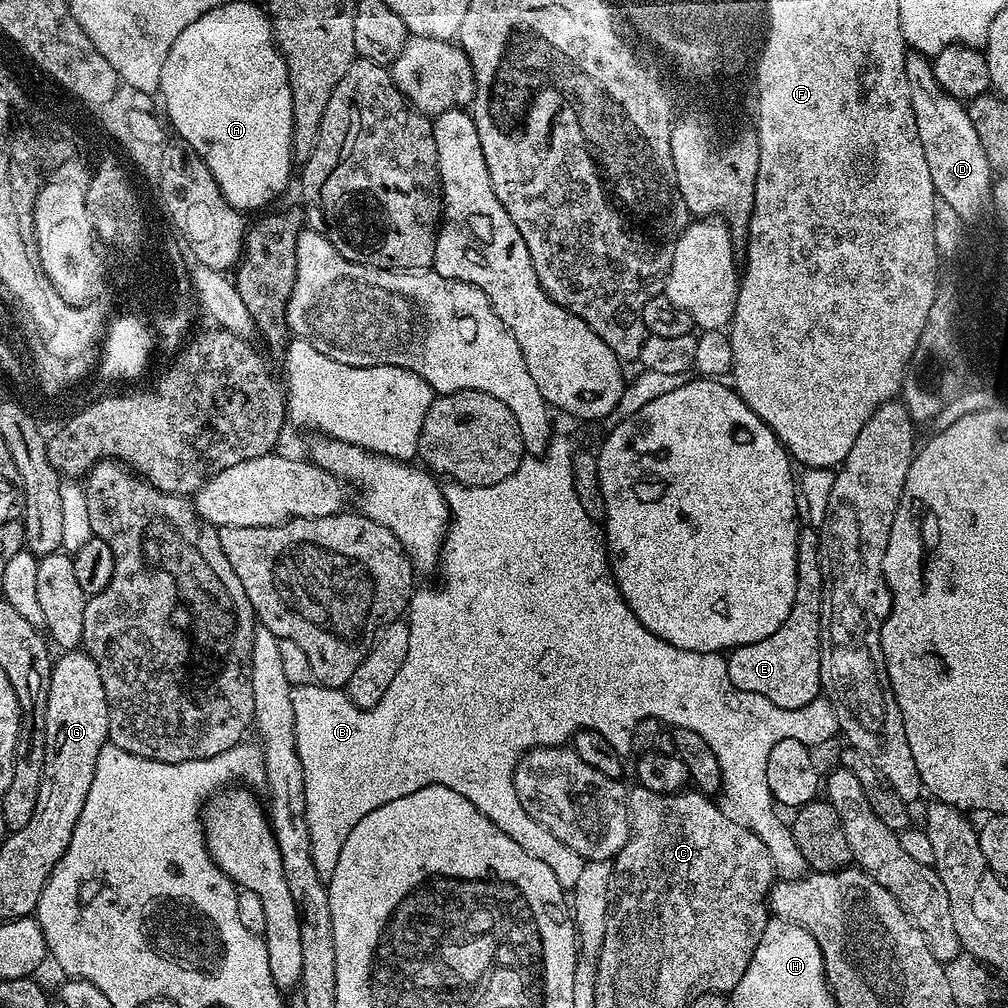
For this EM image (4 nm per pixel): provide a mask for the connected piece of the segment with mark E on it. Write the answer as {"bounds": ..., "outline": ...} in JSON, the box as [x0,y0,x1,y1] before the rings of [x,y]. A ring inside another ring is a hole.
{"bounds":[727,526,824,708],"outline":[[[804,526],[800,529],[800,537],[796,543],[796,593],[794,594],[794,606],[790,610],[786,622],[782,622],[782,626],[778,626],[778,630],[774,630],[774,634],[770,634],[770,638],[762,638],[762,642],[750,642],[746,646],[738,646],[727,653],[728,673],[730,674],[730,682],[734,687],[738,690],[746,690],[750,694],[762,694],[762,698],[770,698],[770,702],[774,702],[774,706],[782,706],[783,708],[801,708],[818,699],[822,692],[820,687],[820,603],[822,602],[823,593],[824,579],[822,578],[822,566],[820,565],[820,534],[815,527]]]}

